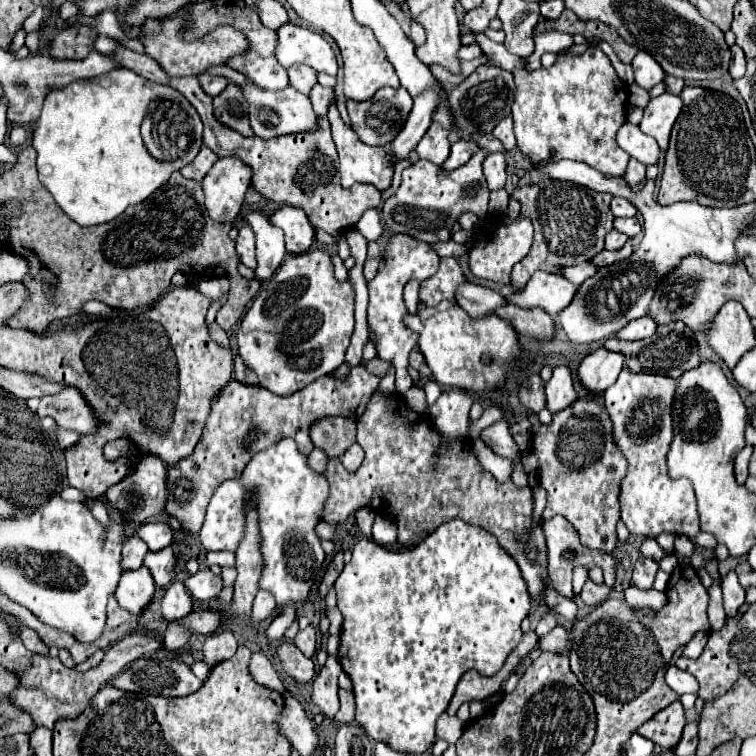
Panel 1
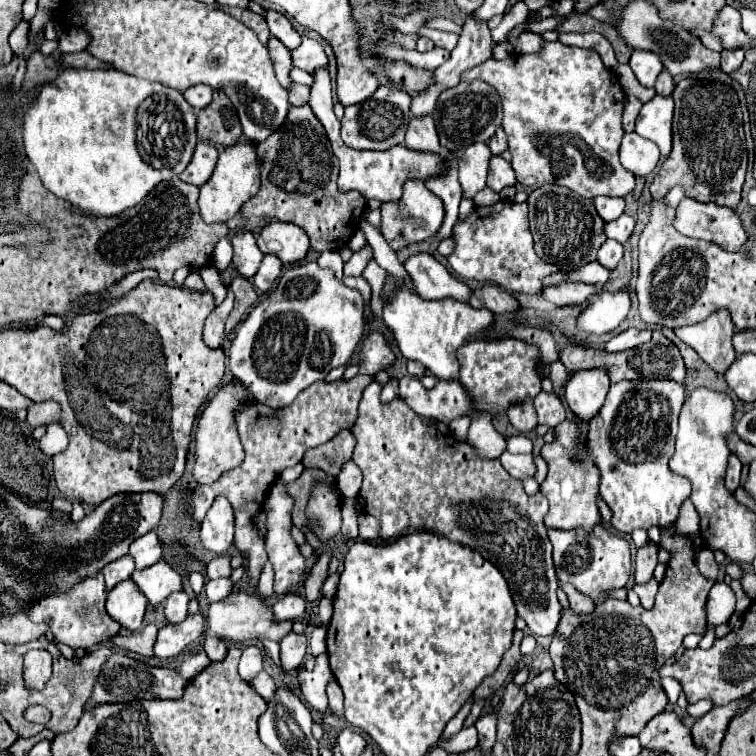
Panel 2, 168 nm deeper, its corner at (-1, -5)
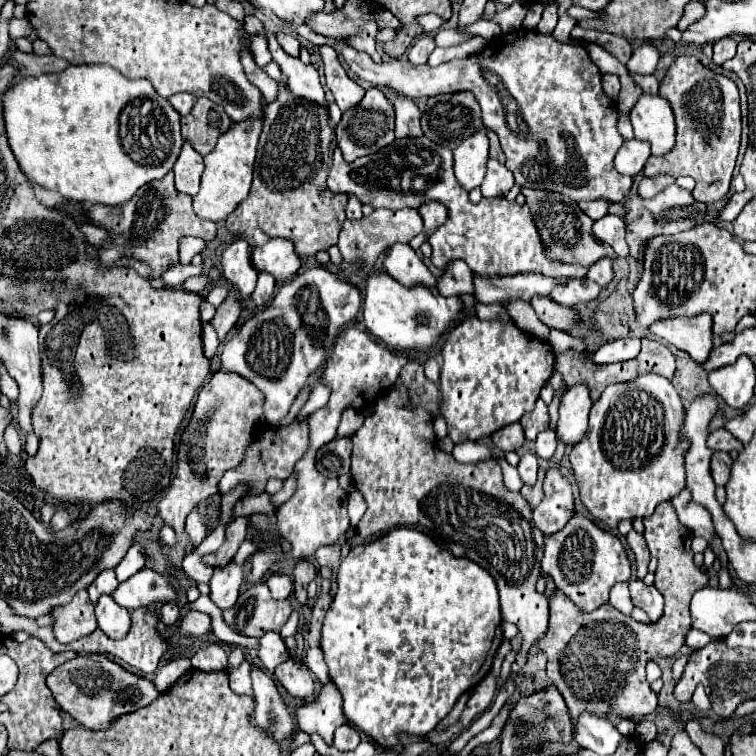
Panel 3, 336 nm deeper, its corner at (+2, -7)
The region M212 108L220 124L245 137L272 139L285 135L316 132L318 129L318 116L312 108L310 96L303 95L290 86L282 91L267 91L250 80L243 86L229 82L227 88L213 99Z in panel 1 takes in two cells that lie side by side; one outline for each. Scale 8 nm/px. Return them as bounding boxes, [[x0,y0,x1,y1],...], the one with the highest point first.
[[241,80,318,139],[212,82,254,137]]

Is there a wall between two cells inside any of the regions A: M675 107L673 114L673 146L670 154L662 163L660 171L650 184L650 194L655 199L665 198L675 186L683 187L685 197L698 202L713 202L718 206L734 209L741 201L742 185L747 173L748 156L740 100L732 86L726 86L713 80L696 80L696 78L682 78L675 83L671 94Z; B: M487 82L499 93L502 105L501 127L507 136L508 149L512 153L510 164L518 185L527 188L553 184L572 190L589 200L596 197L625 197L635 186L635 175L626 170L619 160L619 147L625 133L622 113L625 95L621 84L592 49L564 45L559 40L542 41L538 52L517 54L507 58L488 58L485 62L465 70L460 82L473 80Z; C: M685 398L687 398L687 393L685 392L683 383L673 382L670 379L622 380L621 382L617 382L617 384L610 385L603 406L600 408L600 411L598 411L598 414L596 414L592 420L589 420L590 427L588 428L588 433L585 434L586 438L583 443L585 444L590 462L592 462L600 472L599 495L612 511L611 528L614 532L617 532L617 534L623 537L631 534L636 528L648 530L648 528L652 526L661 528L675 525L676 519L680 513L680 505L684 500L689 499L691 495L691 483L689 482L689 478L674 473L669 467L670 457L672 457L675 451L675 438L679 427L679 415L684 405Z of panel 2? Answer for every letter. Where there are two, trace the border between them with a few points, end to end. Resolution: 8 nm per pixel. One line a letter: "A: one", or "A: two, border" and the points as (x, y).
A: one
B: one
C: one

